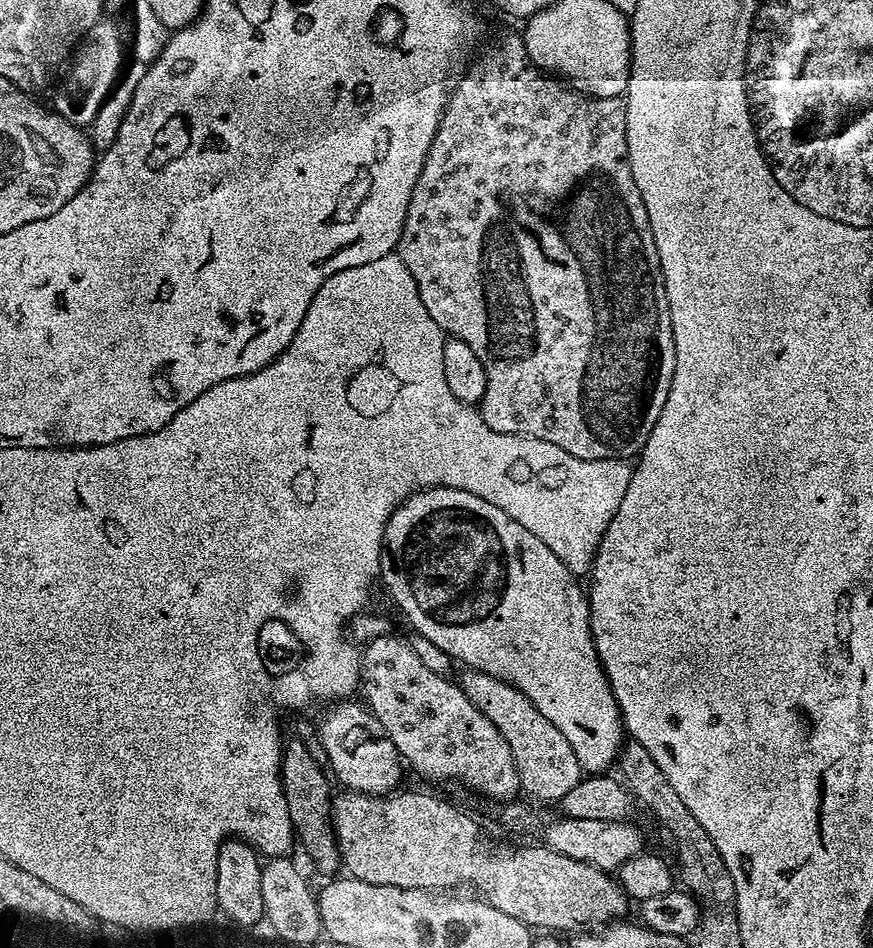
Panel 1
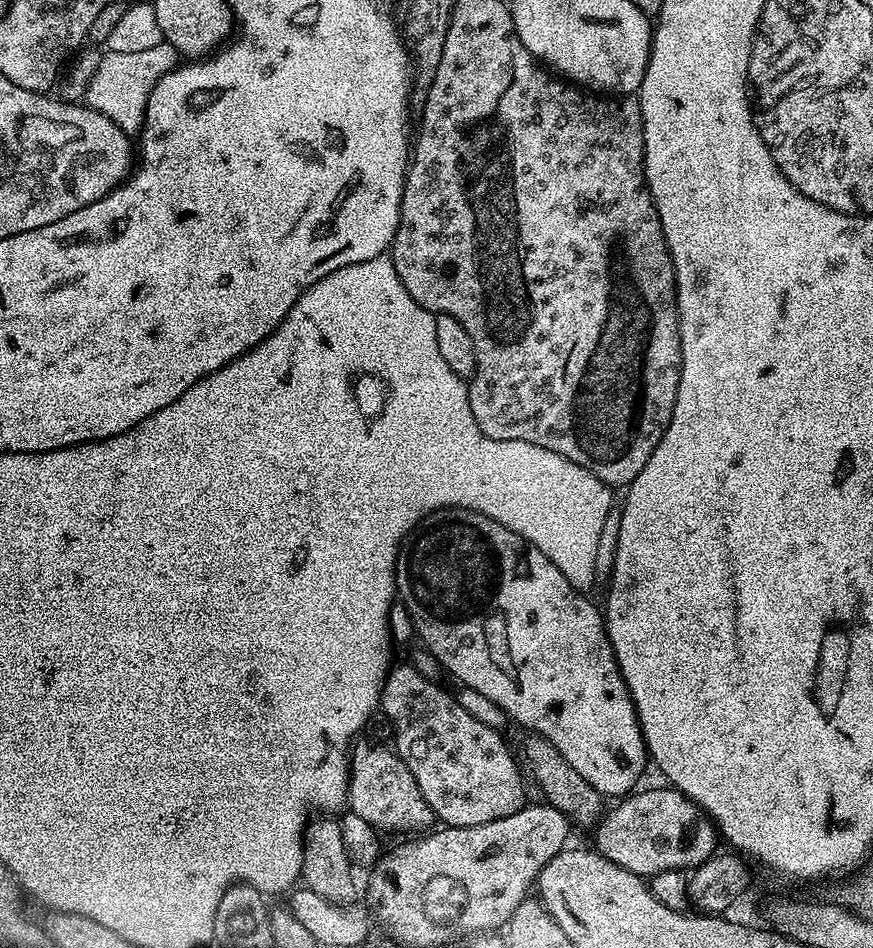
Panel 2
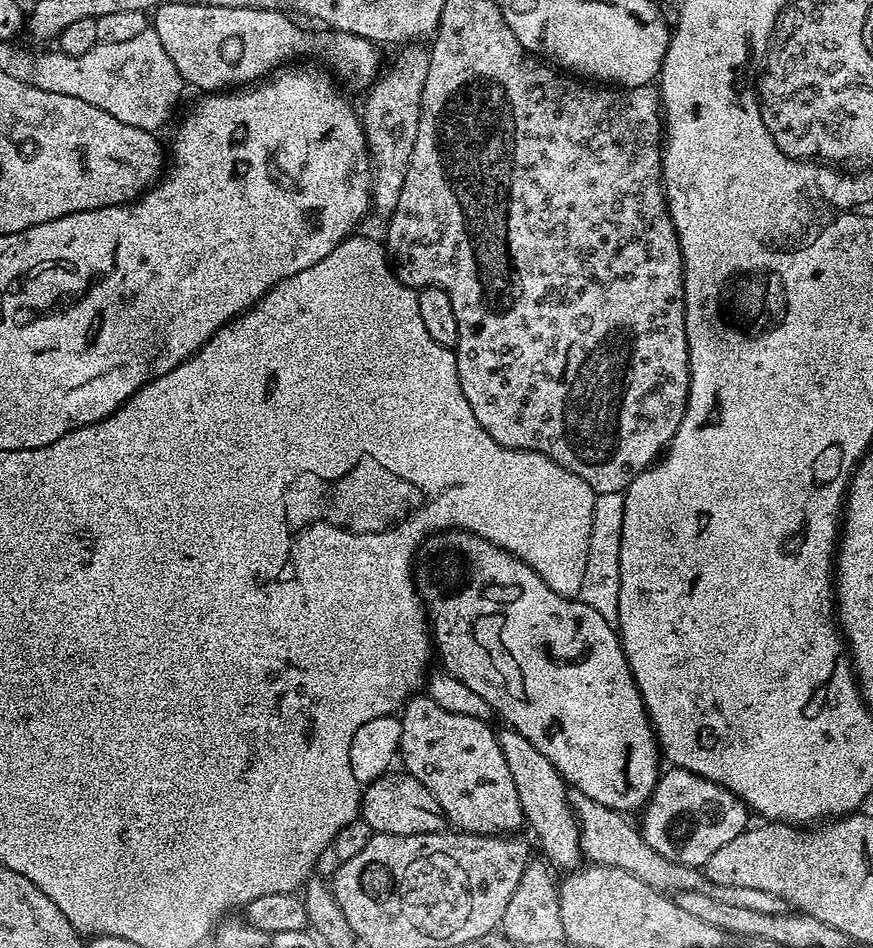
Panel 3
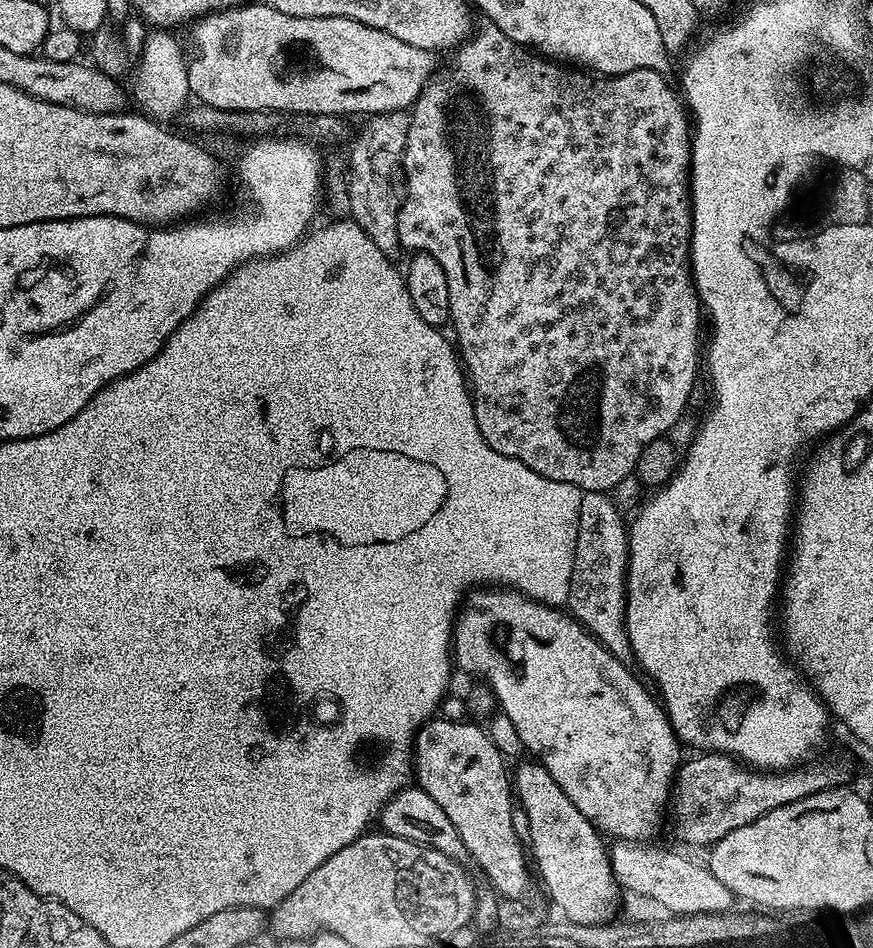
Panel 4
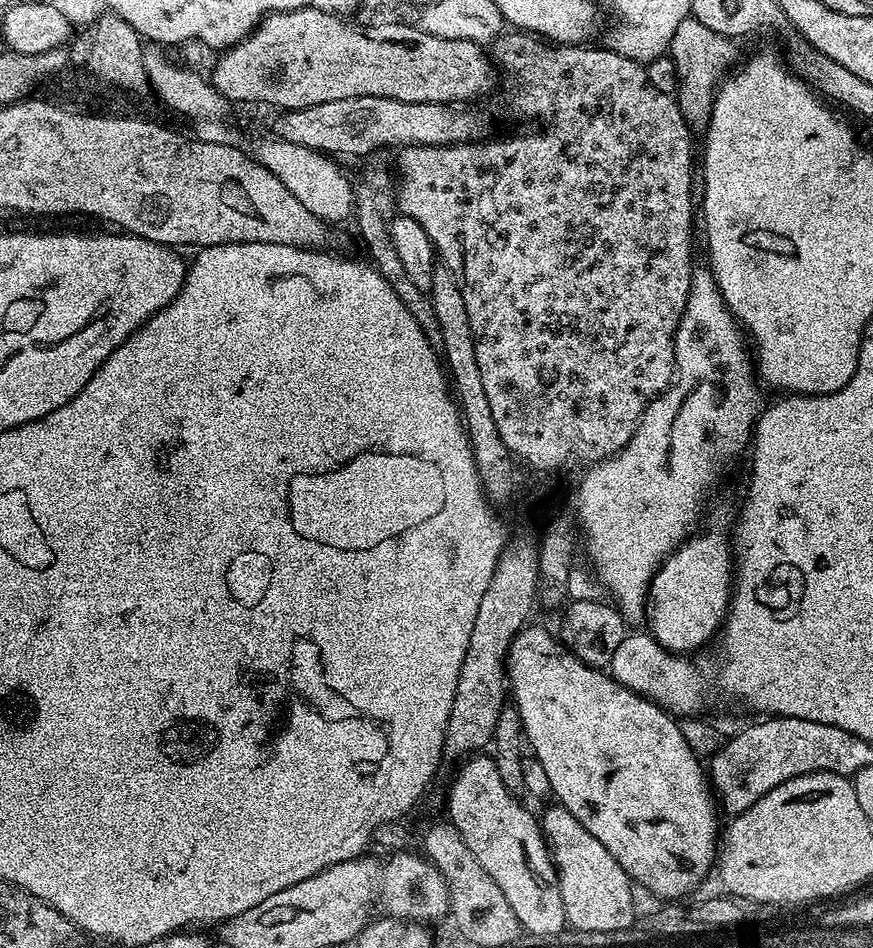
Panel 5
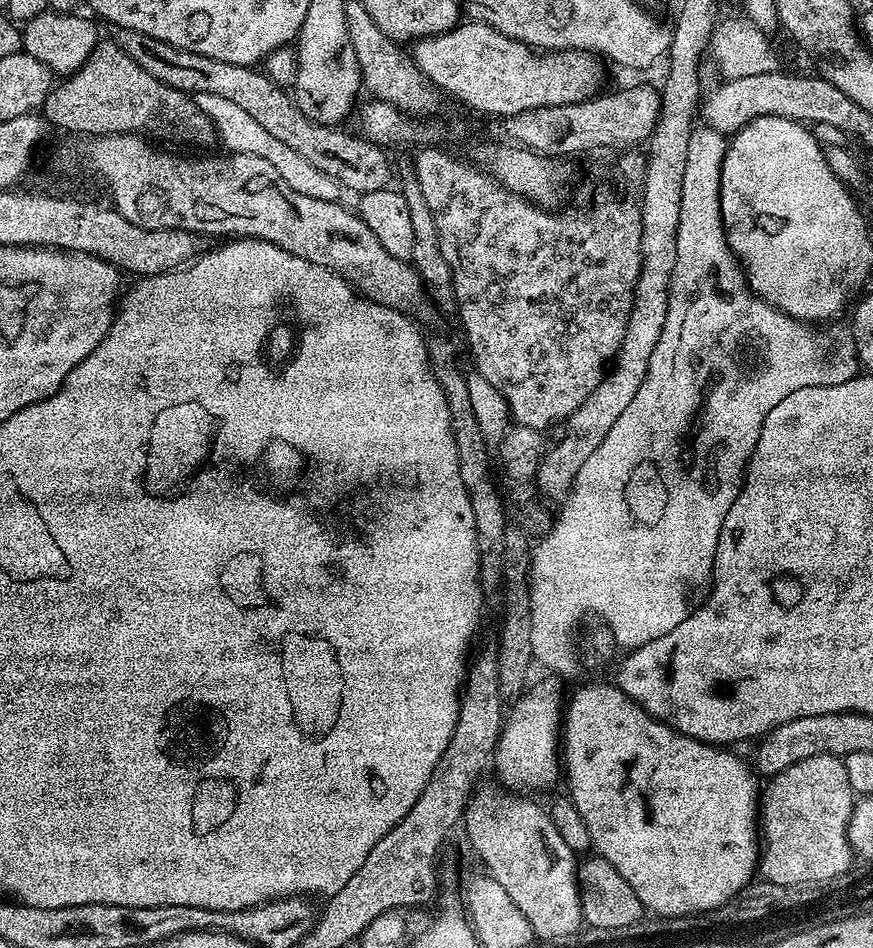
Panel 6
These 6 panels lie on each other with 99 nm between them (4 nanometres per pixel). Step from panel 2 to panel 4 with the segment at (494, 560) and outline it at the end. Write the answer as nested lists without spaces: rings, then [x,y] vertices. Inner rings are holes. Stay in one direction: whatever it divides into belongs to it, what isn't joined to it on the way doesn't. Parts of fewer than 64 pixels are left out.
[[[480,586],[465,595],[456,614],[456,622],[452,630],[452,659],[455,667],[464,672],[473,672],[476,676],[484,676],[483,683],[491,690],[496,698],[499,711],[504,711],[506,719],[512,723],[516,736],[533,752],[544,769],[562,786],[566,798],[586,814],[586,818],[596,828],[596,831],[605,837],[612,836],[616,840],[634,840],[648,842],[660,828],[660,823],[666,820],[666,809],[670,804],[670,789],[676,779],[676,769],[681,763],[682,745],[676,739],[676,731],[668,721],[668,714],[664,711],[659,699],[651,691],[644,689],[645,681],[639,675],[635,676],[629,665],[623,664],[603,647],[573,615],[551,603],[539,604],[539,599],[533,598],[523,592],[513,590],[508,586]]]

